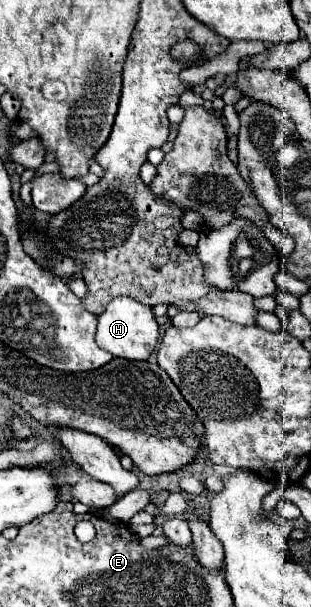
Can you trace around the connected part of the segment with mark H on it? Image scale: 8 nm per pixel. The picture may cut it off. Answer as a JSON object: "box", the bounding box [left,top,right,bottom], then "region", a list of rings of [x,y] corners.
{"box":[96,297,158,361],"region":[[[116,297],[102,315],[98,315],[98,329],[96,329],[96,343],[112,353],[114,357],[130,359],[130,361],[144,361],[150,357],[158,341],[158,323],[152,313],[152,307],[134,301],[132,297]]]}

